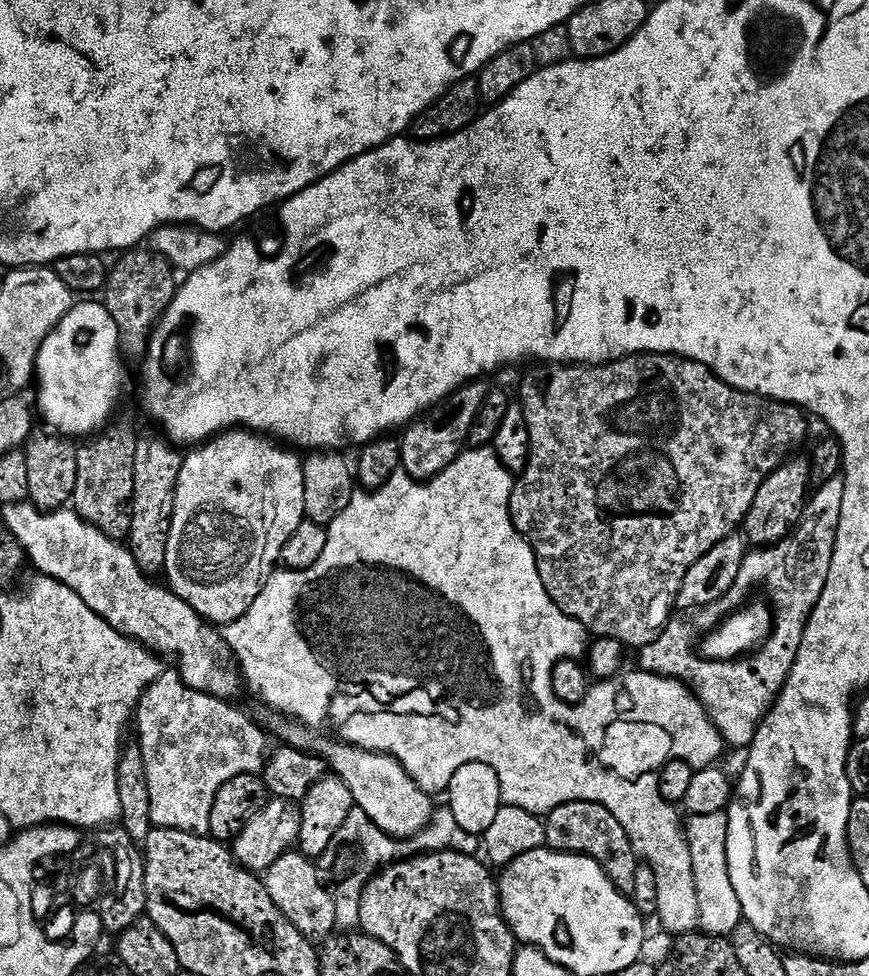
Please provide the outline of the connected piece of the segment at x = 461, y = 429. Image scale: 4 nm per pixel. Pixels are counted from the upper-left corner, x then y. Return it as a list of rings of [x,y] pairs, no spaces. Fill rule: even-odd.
[[[483,379],[473,380],[471,384],[463,384],[457,392],[452,392],[441,400],[435,408],[409,423],[399,437],[400,467],[410,478],[421,482],[433,480],[438,474],[445,472],[465,451],[469,443],[472,428],[478,422],[478,410],[490,399],[490,392]]]

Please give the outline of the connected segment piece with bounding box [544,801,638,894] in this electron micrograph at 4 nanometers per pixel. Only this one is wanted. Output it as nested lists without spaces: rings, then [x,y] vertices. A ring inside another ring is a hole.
[[[572,801],[547,813],[544,820],[544,839],[554,852],[569,852],[572,856],[588,856],[610,878],[619,892],[632,894],[635,890],[635,872],[638,859],[630,838],[622,825],[605,806],[590,801]]]

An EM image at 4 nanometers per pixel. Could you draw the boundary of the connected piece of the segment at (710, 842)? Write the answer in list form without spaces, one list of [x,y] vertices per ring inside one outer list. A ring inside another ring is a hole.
[[[727,811],[687,817],[686,837],[693,863],[694,886],[700,915],[699,927],[709,936],[725,938],[731,937],[732,931],[742,922],[742,906],[738,902],[738,894],[734,894],[734,882],[730,882],[730,866],[726,854],[727,833]]]

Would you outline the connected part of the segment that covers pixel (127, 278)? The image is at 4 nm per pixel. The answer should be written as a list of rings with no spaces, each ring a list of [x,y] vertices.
[[[144,250],[125,251],[119,257],[121,260],[111,265],[102,289],[102,303],[118,326],[120,350],[129,361],[139,361],[147,353],[149,339],[176,296],[178,287],[177,269],[156,252],[140,251]]]

